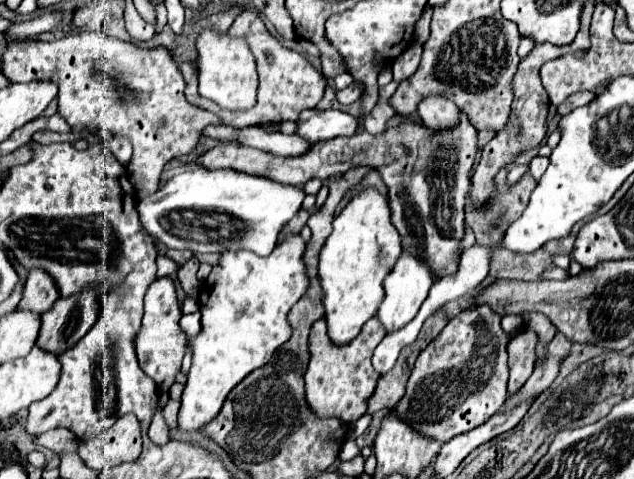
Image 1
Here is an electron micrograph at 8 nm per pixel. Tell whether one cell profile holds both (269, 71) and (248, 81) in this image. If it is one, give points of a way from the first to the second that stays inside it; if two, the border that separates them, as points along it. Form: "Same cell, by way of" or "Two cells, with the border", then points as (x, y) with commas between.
Two cells, with the border (215, 103), (223, 110), (230, 111), (247, 111), (252, 109), (257, 103), (259, 94), (258, 69), (255, 57), (245, 39)

